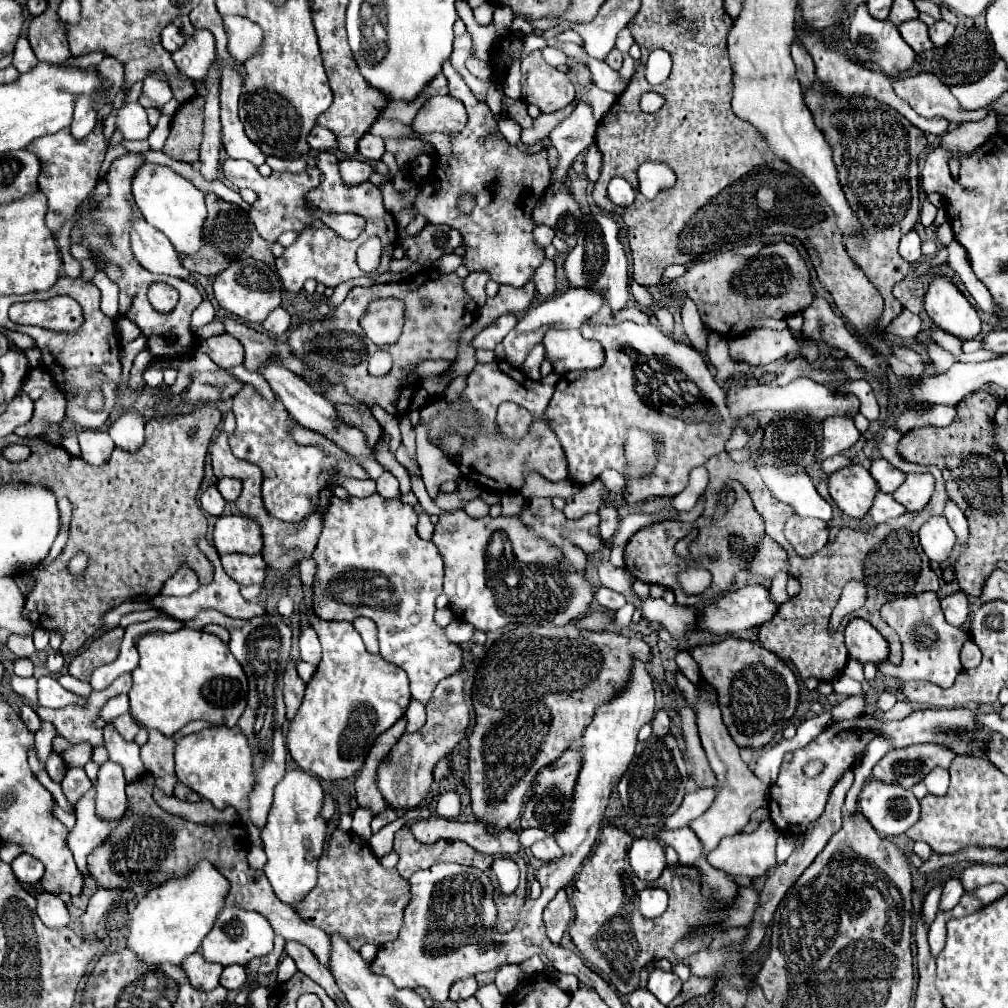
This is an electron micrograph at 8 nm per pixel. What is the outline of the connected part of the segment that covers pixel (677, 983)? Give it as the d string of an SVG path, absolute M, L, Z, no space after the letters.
M655 968L649 976L647 988L651 990L651 994L657 1000L661 1000L661 1004L667 1006L681 992L681 980L673 972L663 972L663 970Z

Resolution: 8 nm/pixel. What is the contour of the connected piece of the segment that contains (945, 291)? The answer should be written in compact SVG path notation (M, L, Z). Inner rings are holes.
M937 276L925 294L925 312L945 332L971 340L981 332L981 320L967 298L945 276Z

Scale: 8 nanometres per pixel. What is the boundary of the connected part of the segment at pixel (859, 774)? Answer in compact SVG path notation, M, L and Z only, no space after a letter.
M875 736L875 738L867 744L863 756L859 758L859 762L857 762L857 766L855 766L853 786L849 788L849 794L847 794L847 798L845 798L845 810L847 810L847 812L855 812L855 810L857 810L857 794L861 792L863 782L867 780L867 776L871 776L871 770L873 770L873 766L877 764L877 760L879 760L885 752L889 752L891 748L893 748L893 744L891 744L891 740L885 738L885 736Z

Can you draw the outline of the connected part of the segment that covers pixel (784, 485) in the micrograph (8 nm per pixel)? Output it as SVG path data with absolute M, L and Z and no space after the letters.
M755 434L749 438L753 444L753 452L749 462L759 470L763 482L769 486L775 498L779 498L785 504L791 504L795 512L803 518L819 518L829 522L833 512L831 506L817 494L815 486L807 478L807 474L795 474L785 476L779 472L777 466L757 466L757 458L761 454L761 434Z

